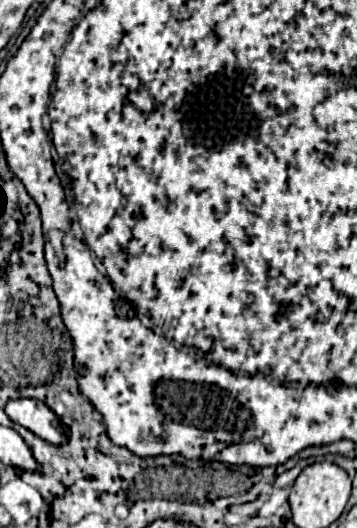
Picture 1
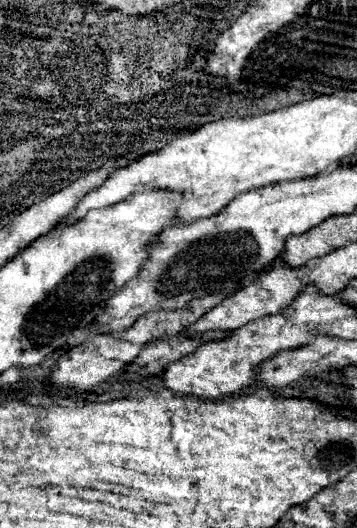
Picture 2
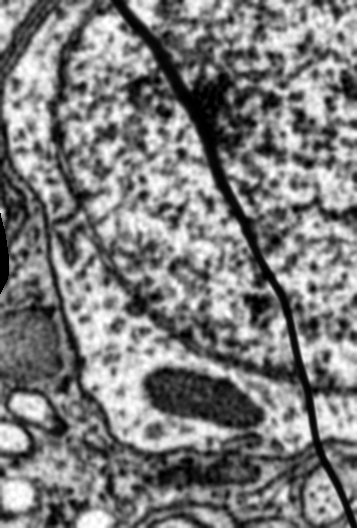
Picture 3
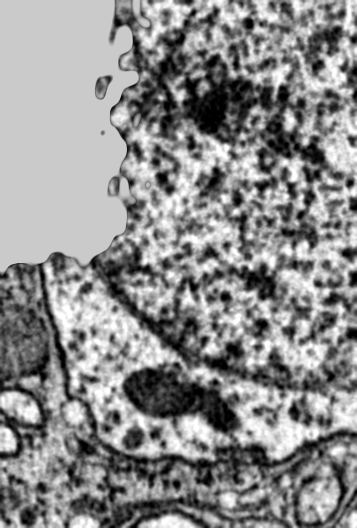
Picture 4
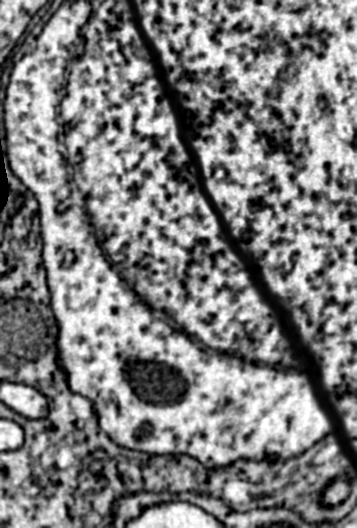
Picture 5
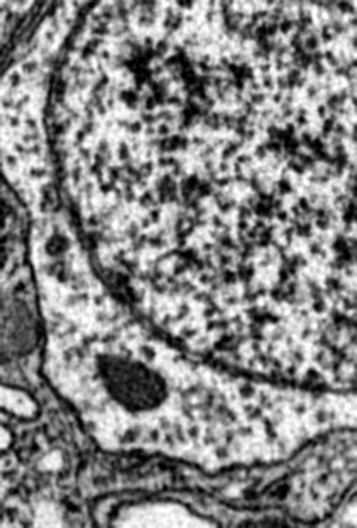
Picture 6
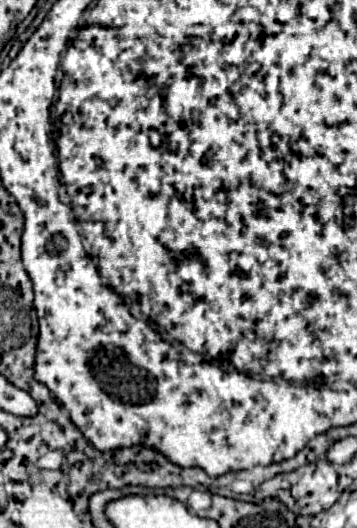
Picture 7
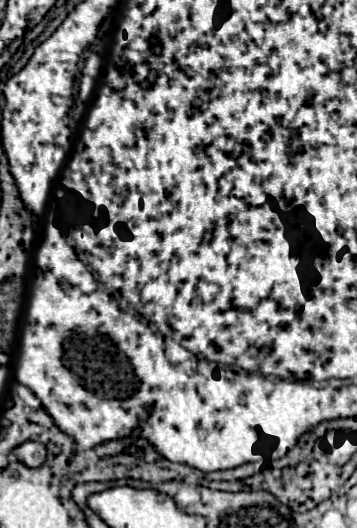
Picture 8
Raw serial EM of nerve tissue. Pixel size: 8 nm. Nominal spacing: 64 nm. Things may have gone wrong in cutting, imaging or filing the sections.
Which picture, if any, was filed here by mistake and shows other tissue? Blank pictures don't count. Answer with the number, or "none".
2

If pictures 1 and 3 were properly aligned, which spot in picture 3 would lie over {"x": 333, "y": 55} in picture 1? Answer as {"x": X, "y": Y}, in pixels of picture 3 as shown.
{"x": 324, "y": 59}

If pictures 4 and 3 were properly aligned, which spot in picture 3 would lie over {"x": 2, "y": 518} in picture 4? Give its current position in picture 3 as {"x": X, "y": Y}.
{"x": 9, "y": 515}

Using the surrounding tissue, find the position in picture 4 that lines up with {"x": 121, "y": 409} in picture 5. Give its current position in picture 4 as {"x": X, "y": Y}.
{"x": 109, "y": 414}

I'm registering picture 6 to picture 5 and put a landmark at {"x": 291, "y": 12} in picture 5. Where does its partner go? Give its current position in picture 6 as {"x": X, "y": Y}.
{"x": 301, "y": 7}

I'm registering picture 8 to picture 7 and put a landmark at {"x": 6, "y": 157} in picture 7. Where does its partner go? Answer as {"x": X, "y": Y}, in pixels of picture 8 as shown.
{"x": 22, "y": 162}

